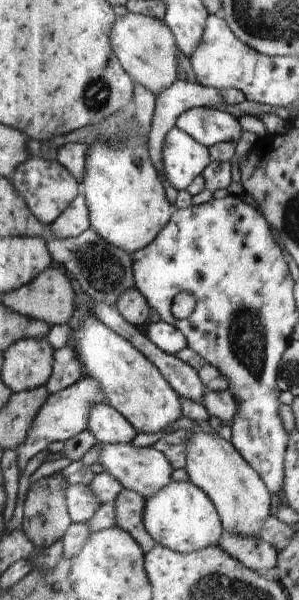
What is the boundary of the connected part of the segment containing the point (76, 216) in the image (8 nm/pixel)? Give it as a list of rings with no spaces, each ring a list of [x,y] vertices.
[[[79,195],[50,228],[57,238],[74,238],[90,229],[91,226],[88,204],[85,198]]]

